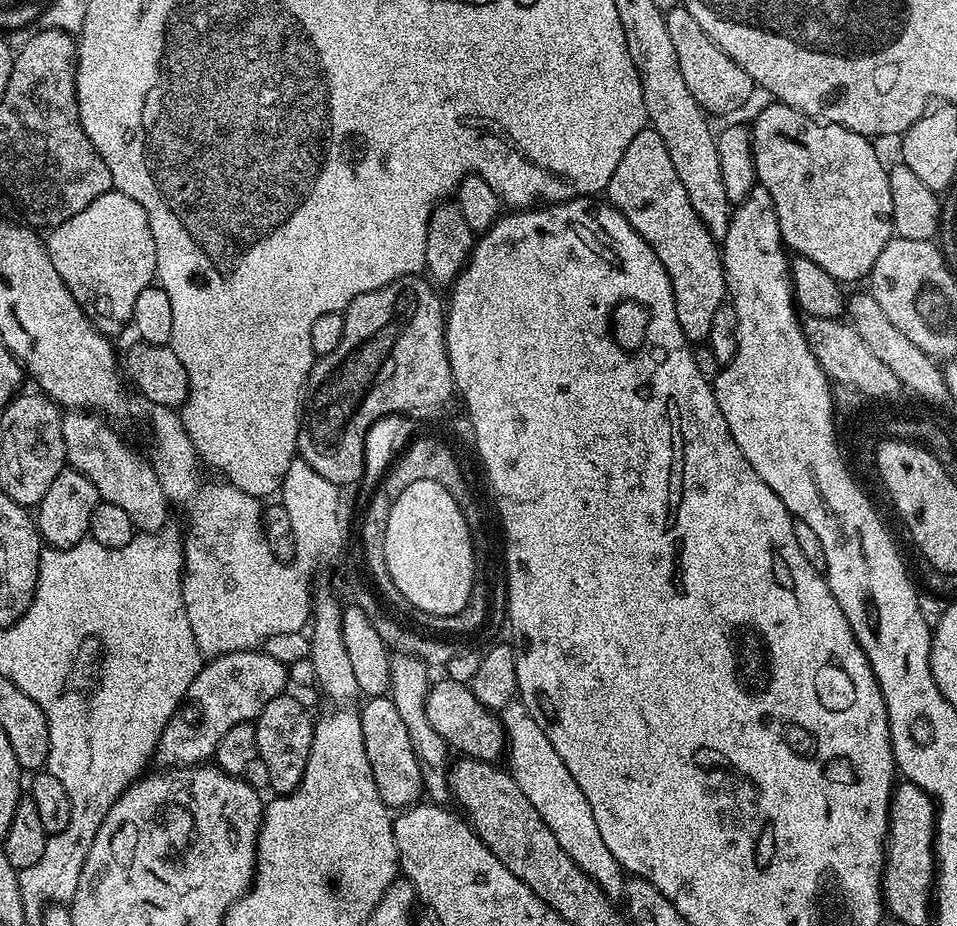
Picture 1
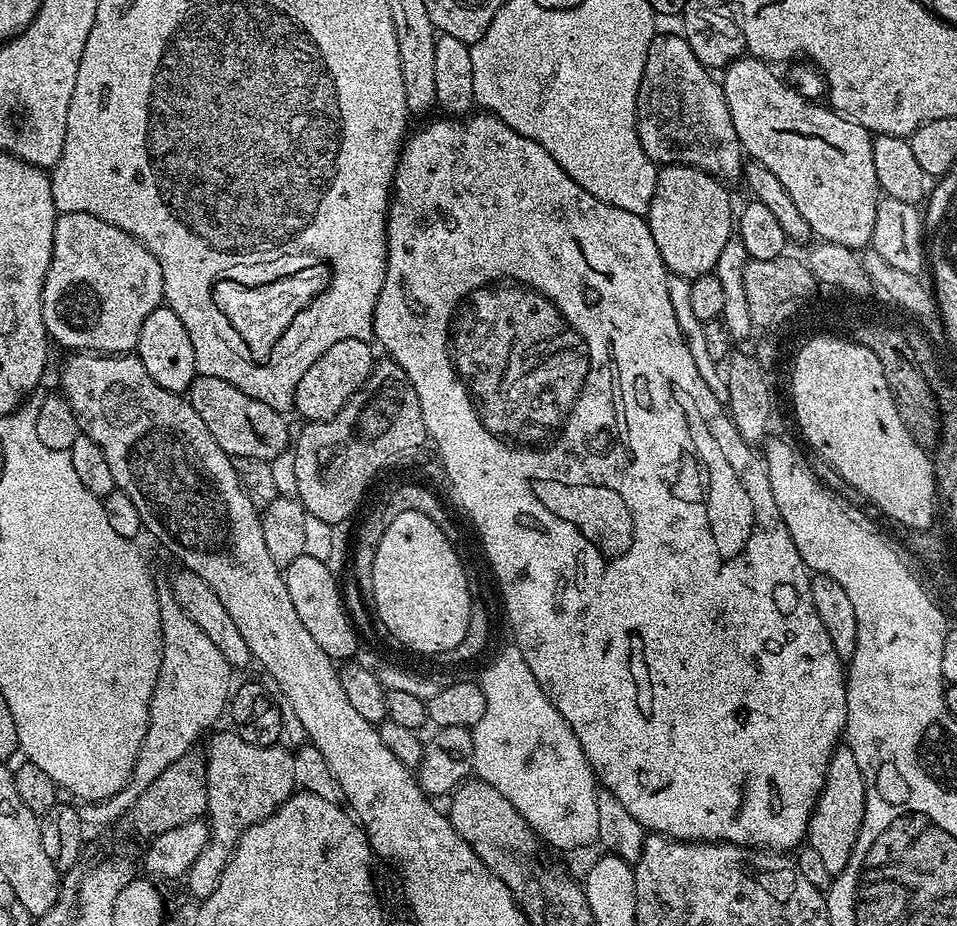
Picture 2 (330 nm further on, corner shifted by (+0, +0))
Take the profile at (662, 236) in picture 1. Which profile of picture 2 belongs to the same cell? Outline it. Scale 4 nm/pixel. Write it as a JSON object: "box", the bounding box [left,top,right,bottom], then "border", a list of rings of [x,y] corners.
{"box":[646,164,734,282],"border":[[[670,164],[656,174],[654,196],[646,213],[654,246],[673,276],[689,282],[716,271],[722,246],[734,235],[734,208],[723,183],[691,164]]]}

